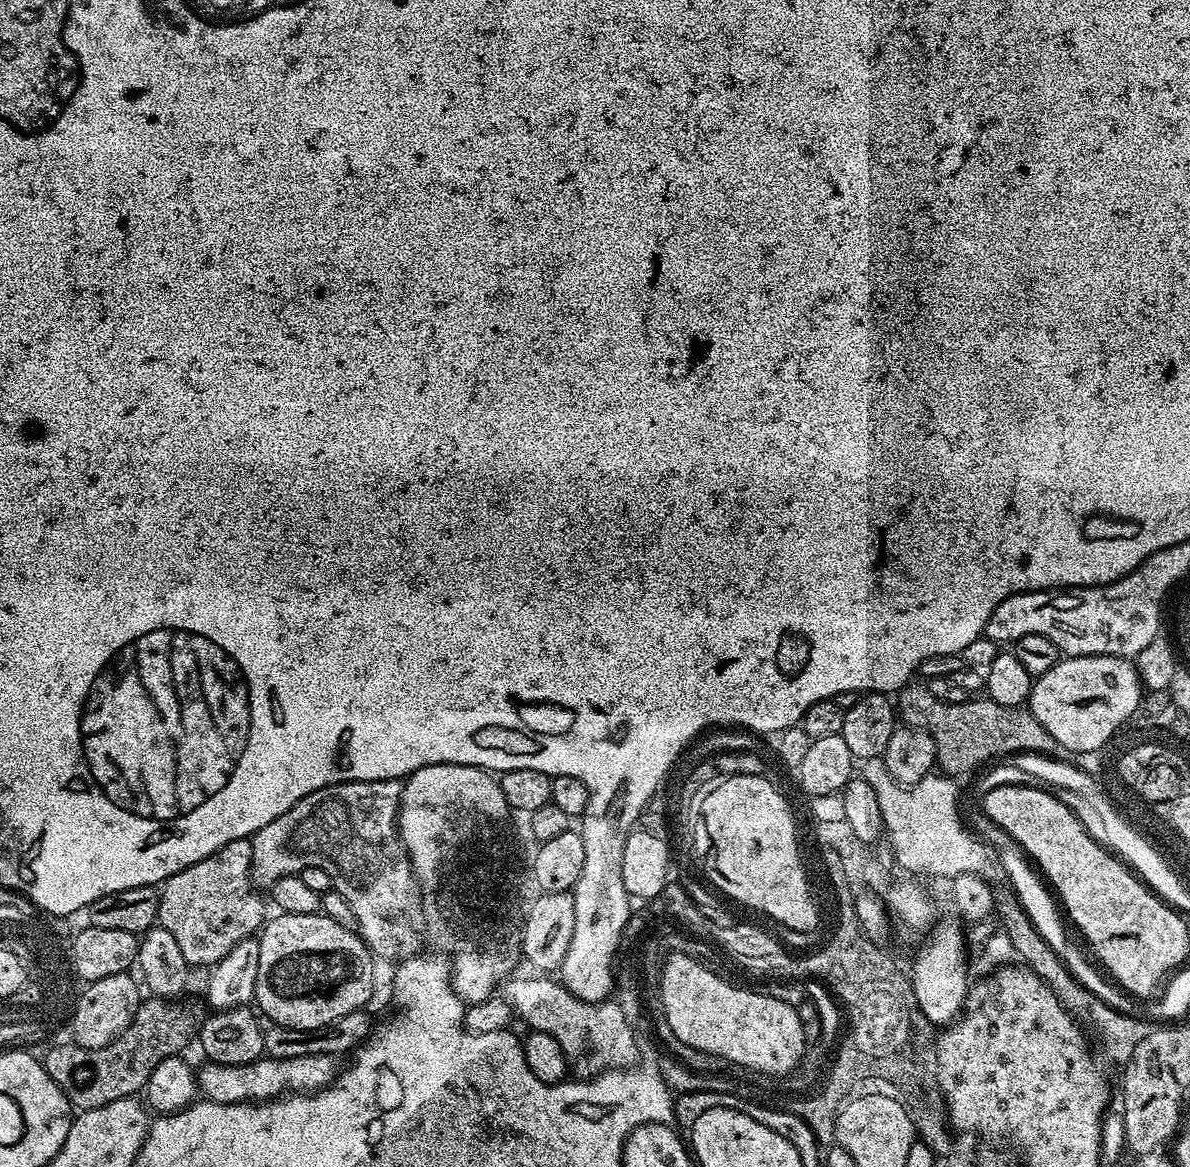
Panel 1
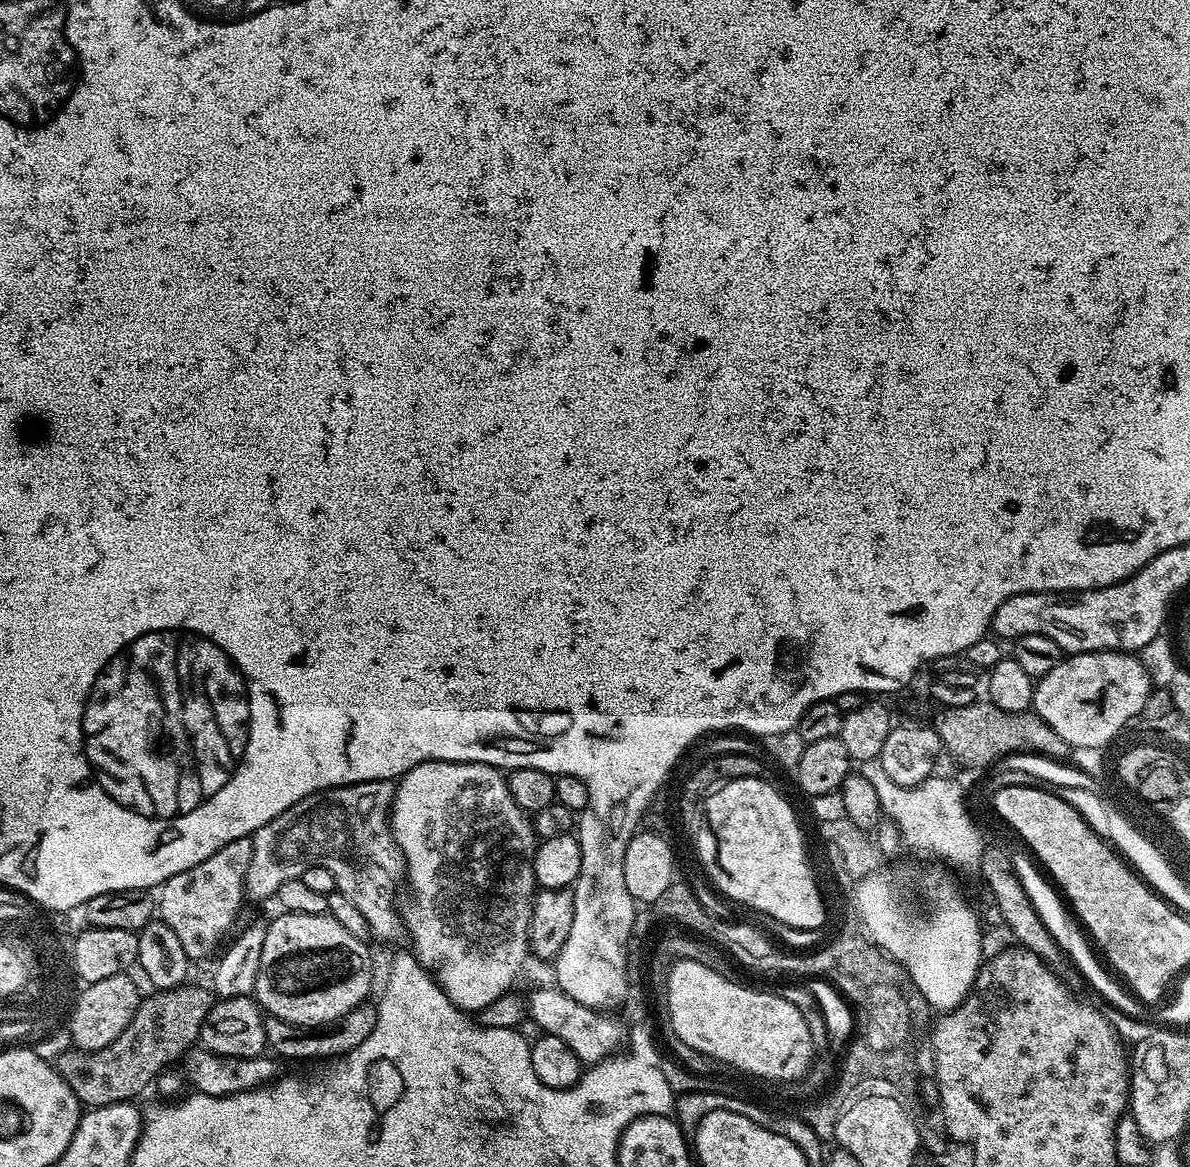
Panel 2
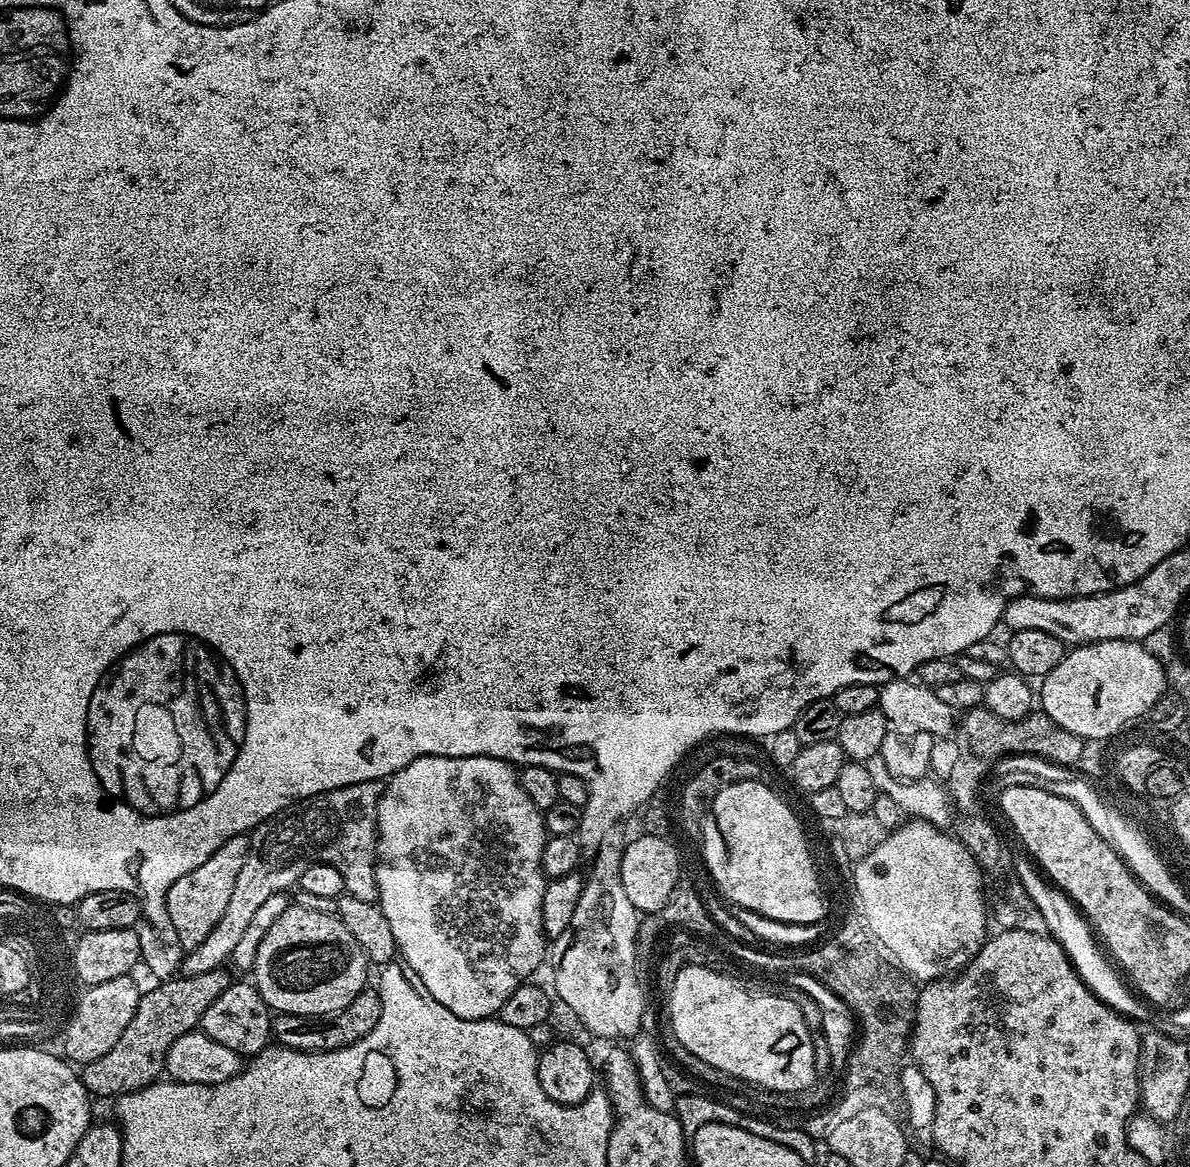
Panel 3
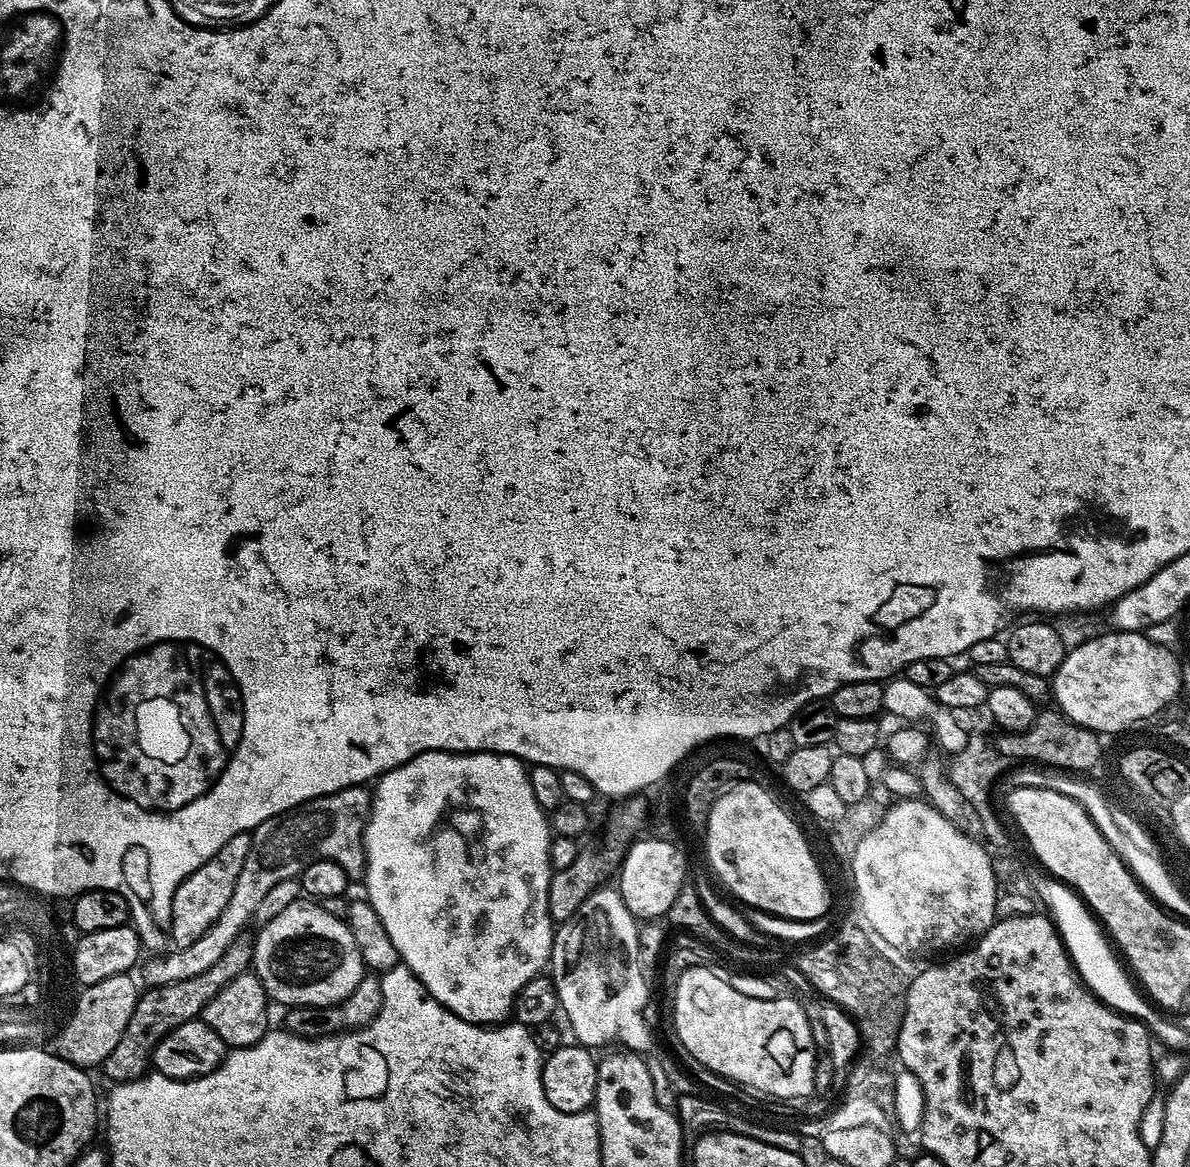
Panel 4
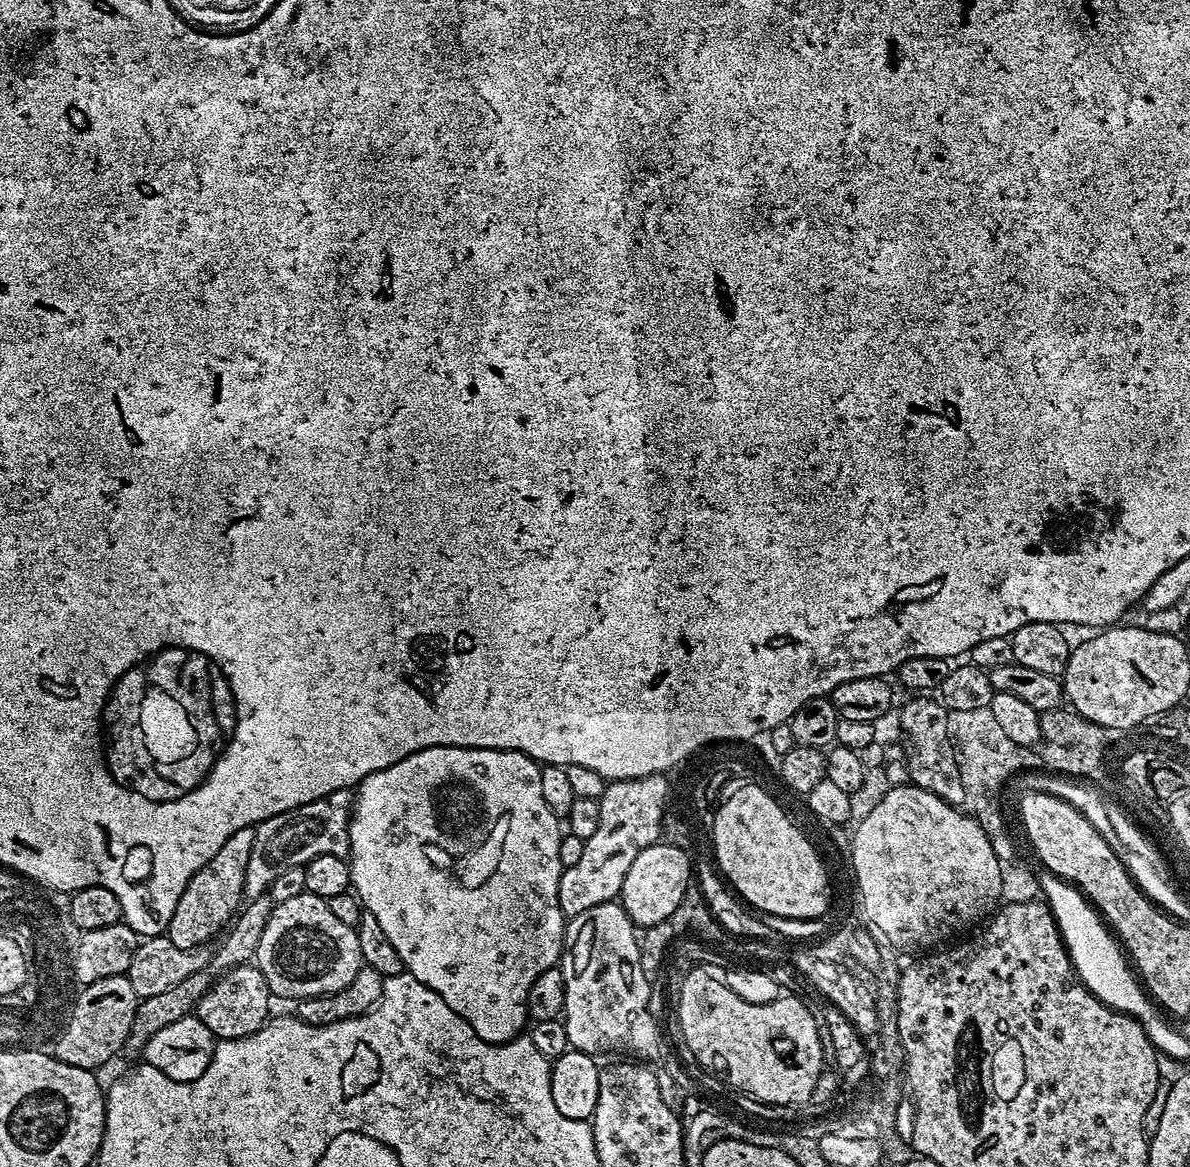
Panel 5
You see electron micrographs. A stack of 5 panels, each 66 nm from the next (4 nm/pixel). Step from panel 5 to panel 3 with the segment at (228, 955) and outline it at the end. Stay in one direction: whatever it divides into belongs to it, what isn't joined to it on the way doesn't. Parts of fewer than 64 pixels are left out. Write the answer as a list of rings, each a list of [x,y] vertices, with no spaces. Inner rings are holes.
[[[227,967],[215,968],[206,974],[186,976],[177,975],[177,980],[164,980],[157,988],[143,993],[138,1002],[138,1010],[134,1010],[134,1018],[130,1018],[130,1026],[122,1030],[122,1038],[114,1042],[107,1054],[102,1054],[94,1062],[83,1065],[82,1079],[93,1097],[109,1096],[115,1098],[125,1096],[128,1092],[137,1092],[157,1083],[164,1072],[164,1056],[182,1038],[182,1034],[193,1031],[199,1025],[202,1014],[210,1010],[210,1006],[230,983]]]

